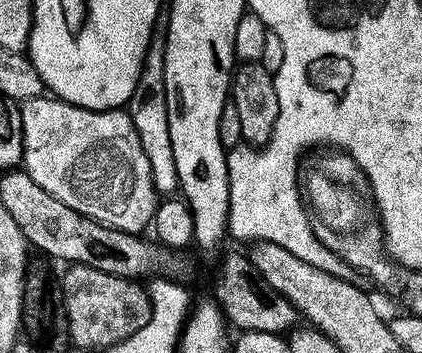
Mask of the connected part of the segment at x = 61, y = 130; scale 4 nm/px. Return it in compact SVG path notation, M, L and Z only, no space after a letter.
M47 95L25 100L19 109L24 143L22 168L38 186L42 186L42 190L46 190L46 194L54 194L58 202L66 202L66 206L70 206L70 210L78 210L78 214L123 232L140 234L145 231L144 227L147 229L153 223L158 205L156 183L152 180L150 158L146 158L146 150L142 150L138 130L134 130L134 122L127 111L86 110Z

